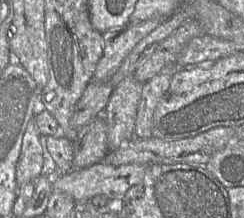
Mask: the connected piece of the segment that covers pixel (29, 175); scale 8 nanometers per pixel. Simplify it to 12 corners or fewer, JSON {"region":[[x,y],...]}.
{"region":[[35,121],[24,133],[16,165],[18,188],[44,175]]}

